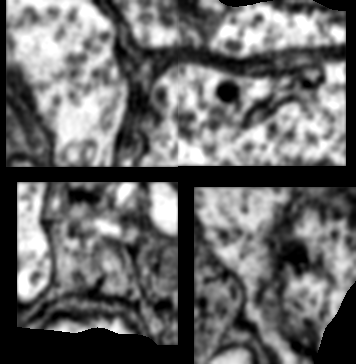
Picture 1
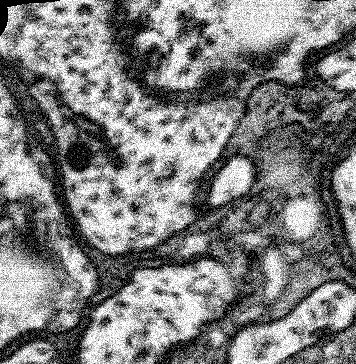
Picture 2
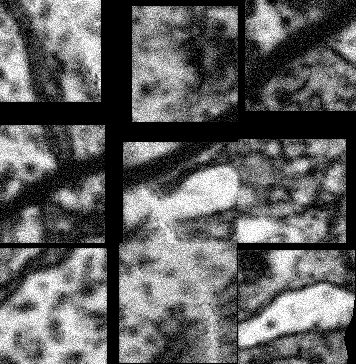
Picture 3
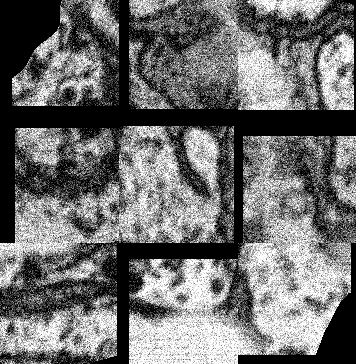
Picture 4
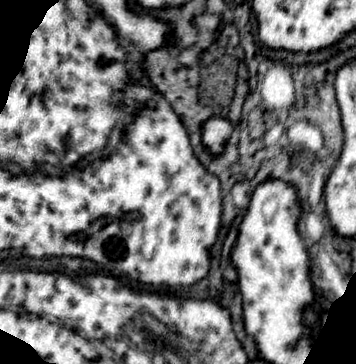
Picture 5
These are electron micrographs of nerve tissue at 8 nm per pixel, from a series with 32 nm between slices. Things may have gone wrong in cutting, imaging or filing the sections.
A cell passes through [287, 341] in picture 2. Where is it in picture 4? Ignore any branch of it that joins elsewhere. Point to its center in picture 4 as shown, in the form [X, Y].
[340, 62]

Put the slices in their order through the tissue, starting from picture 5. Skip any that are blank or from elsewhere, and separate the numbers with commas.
5, 2, 4, 1, 3

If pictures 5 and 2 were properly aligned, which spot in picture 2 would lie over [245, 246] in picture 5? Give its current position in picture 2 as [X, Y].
[157, 281]

